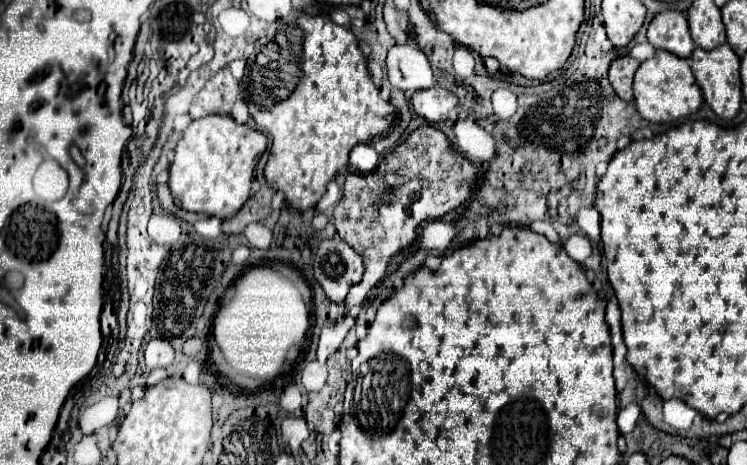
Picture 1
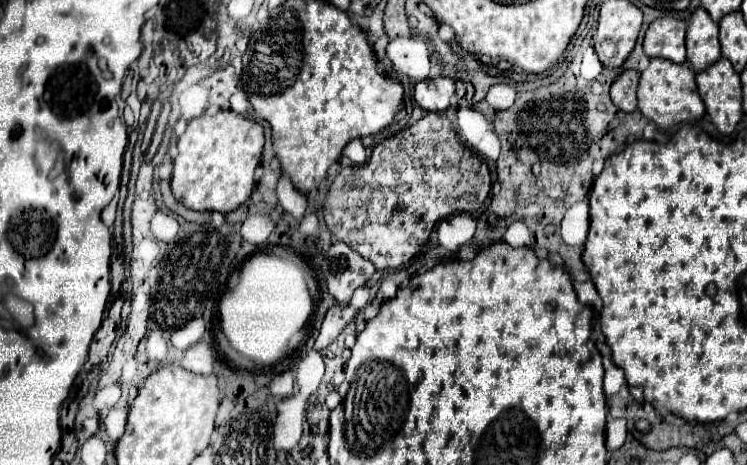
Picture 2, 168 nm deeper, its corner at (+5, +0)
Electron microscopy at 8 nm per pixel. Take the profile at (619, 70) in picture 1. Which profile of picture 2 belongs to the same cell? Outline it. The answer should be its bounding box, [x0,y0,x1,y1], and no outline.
[611,69,639,111]

